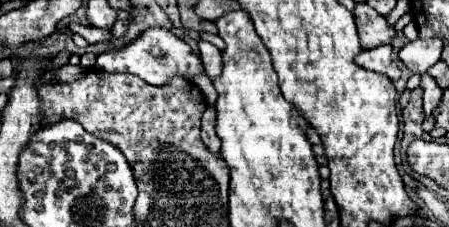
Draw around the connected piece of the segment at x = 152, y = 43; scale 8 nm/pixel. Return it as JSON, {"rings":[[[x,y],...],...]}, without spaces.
{"rings":[[[151,28],[151,30],[143,32],[137,40],[127,44],[125,48],[109,52],[109,54],[101,54],[97,58],[95,68],[109,70],[109,72],[131,72],[153,86],[165,86],[173,76],[193,80],[195,74],[205,72],[201,58],[191,50],[191,46],[165,28]]]}

